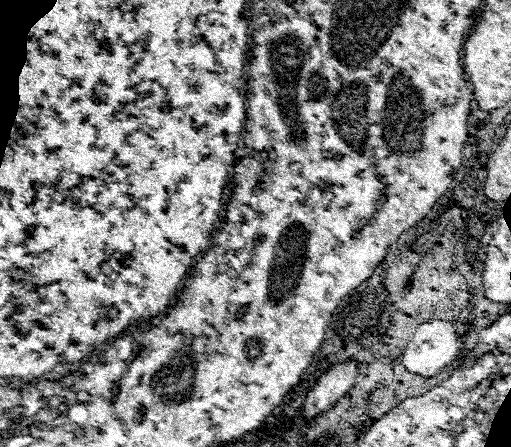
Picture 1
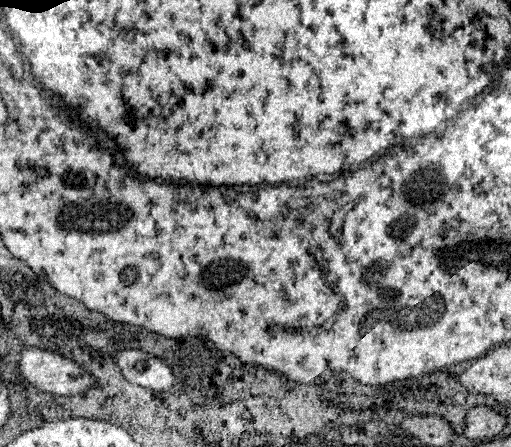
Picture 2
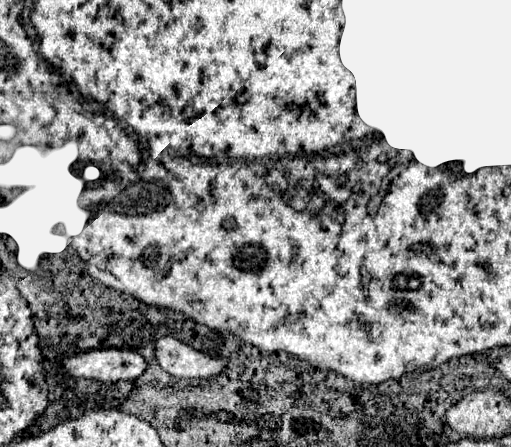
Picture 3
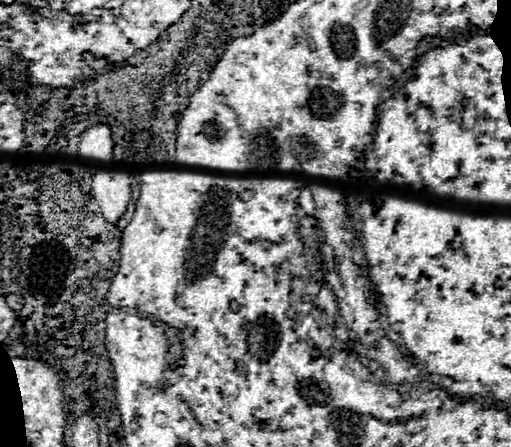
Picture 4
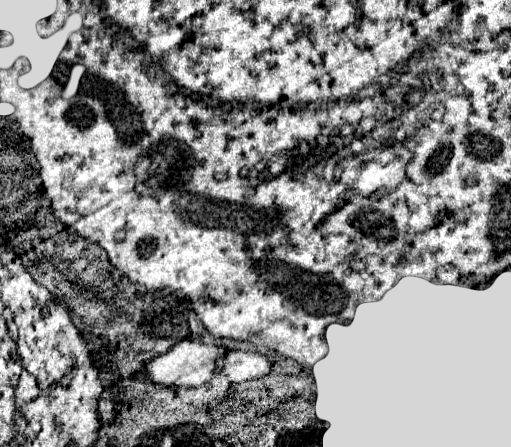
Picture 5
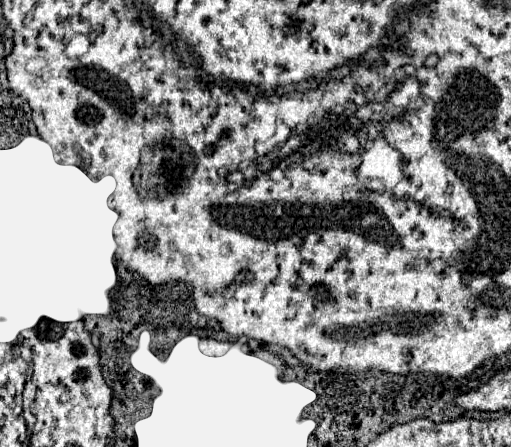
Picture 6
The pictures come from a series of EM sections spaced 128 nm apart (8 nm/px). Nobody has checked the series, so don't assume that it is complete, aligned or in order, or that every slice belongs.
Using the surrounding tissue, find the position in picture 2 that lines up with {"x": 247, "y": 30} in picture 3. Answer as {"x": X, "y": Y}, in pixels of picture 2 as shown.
{"x": 242, "y": 30}

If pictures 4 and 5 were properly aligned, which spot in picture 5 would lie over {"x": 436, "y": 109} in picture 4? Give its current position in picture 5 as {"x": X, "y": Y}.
{"x": 141, "y": 31}

